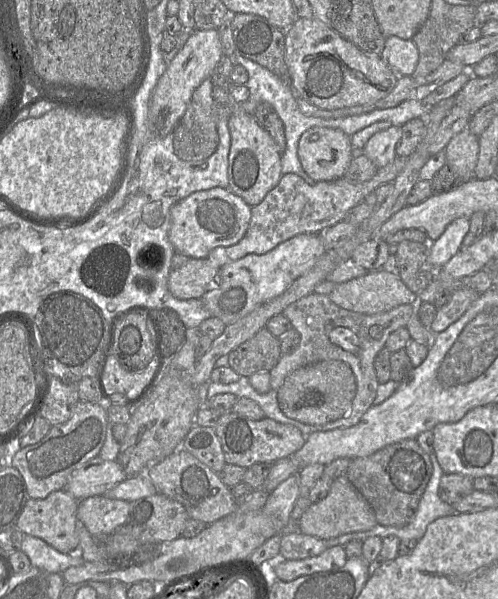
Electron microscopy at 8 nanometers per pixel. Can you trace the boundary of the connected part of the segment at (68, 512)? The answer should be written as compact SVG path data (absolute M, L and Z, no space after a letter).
M65 489L54 491L45 499L29 498L16 522L16 528L25 535L42 539L61 553L77 553L77 509L78 500Z

